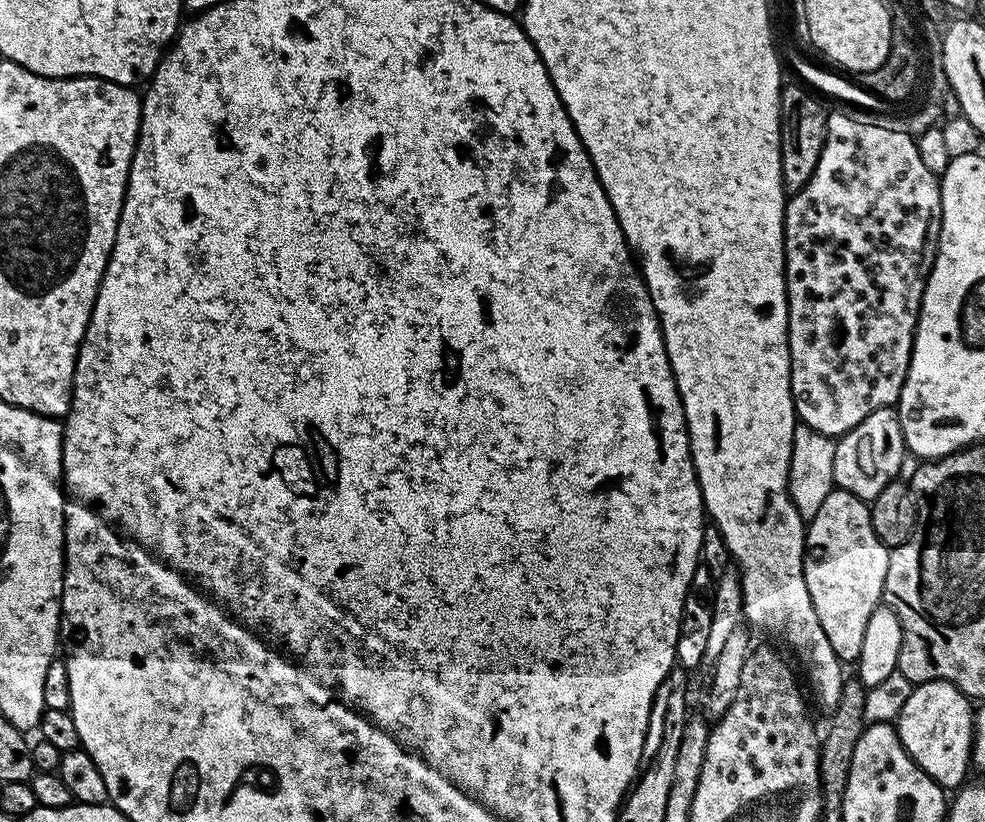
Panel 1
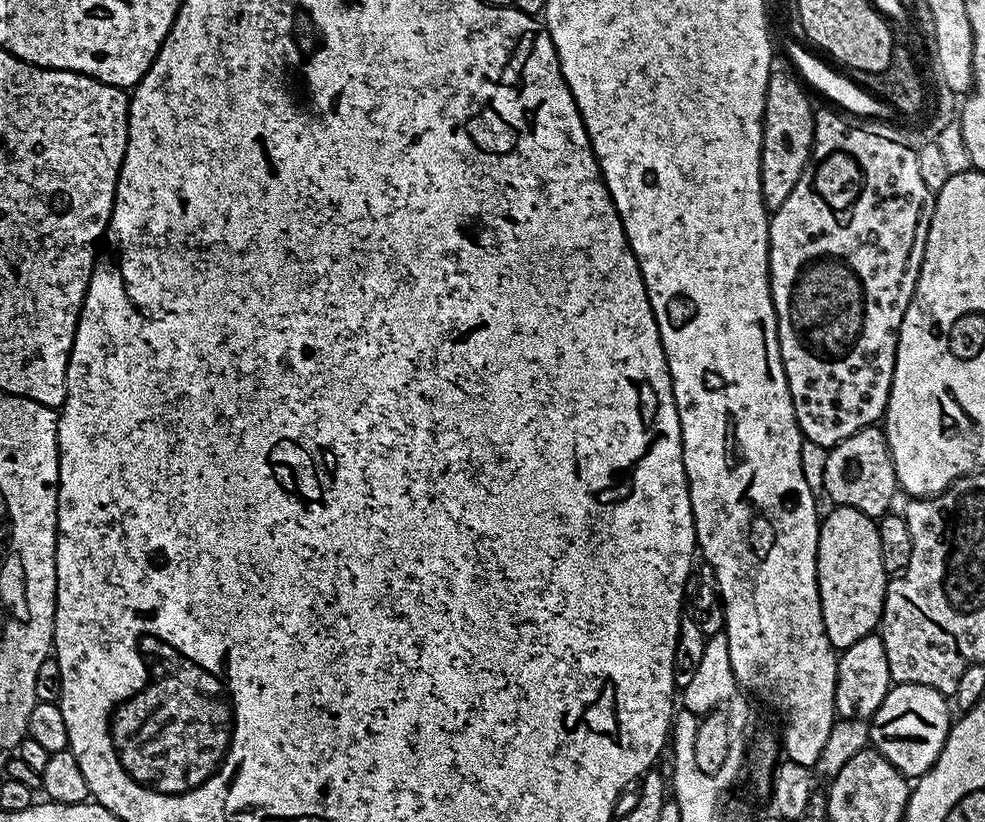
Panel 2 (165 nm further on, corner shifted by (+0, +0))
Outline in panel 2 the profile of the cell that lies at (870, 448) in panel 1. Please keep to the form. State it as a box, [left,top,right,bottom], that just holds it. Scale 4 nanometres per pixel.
[823,426,898,518]

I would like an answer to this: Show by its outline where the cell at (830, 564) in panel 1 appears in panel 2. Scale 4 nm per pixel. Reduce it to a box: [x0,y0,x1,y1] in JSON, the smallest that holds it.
[816,506,886,650]

